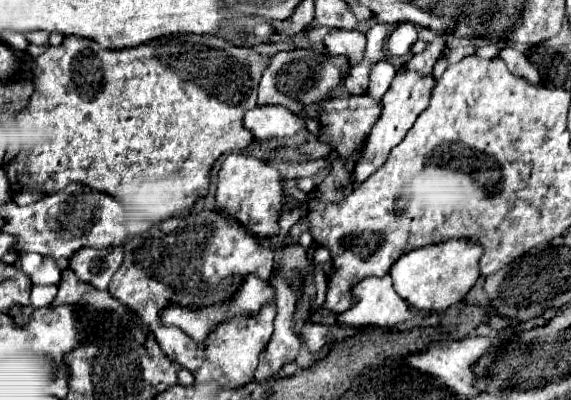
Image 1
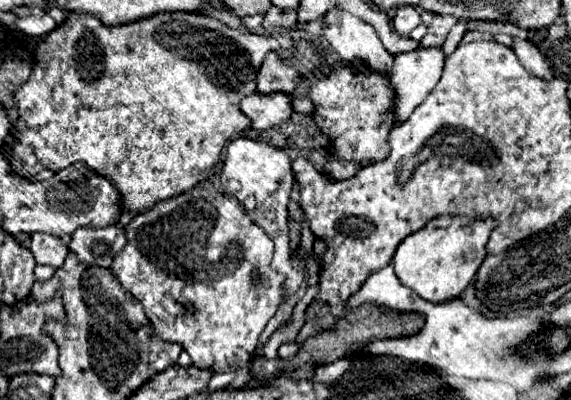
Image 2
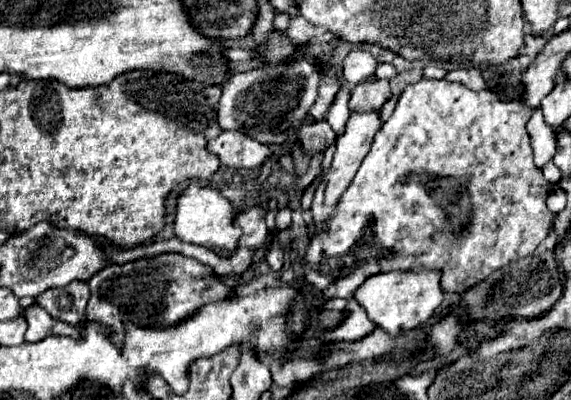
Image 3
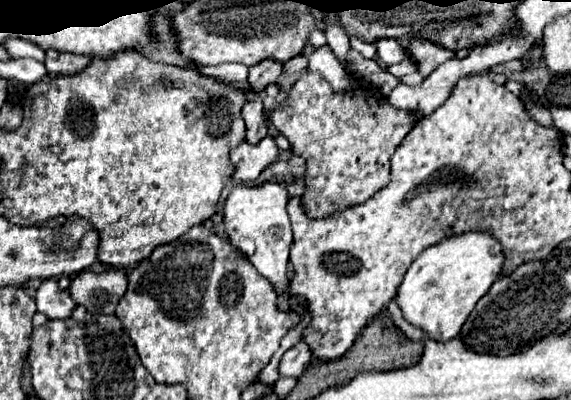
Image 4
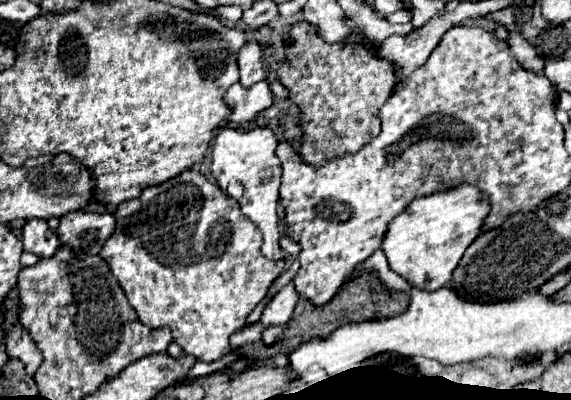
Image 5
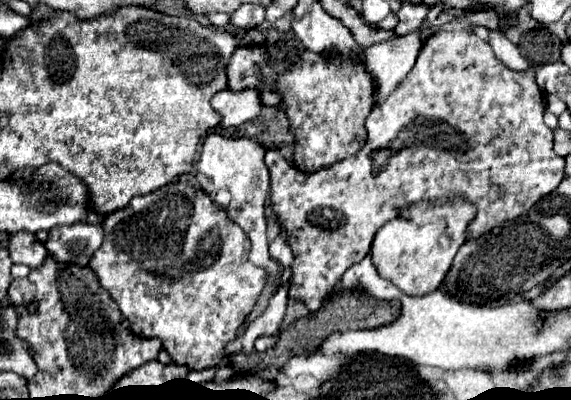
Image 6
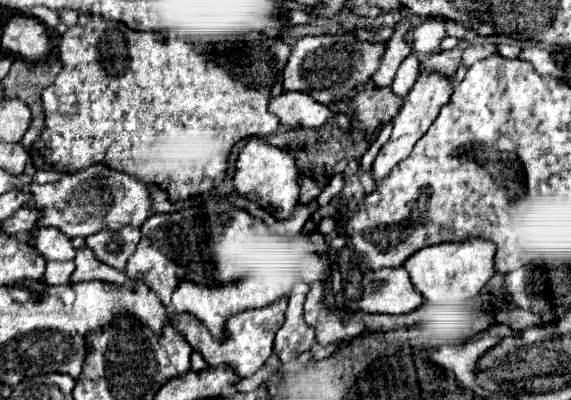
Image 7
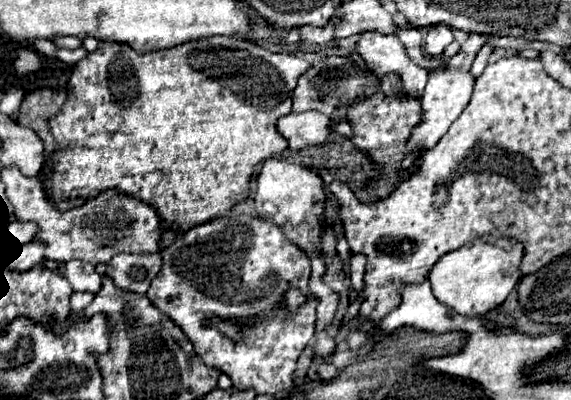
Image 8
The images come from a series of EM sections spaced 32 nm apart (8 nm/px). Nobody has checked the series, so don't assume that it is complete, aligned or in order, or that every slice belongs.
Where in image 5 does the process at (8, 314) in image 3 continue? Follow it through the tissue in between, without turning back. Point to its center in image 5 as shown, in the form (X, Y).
(38, 237)

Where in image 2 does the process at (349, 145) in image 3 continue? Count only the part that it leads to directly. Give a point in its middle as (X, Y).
(415, 74)

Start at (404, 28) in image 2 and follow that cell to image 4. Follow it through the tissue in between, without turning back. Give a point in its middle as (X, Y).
(390, 52)

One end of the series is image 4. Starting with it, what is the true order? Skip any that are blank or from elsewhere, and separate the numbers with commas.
4, 5, 6, 2, 8, 1, 7, 3

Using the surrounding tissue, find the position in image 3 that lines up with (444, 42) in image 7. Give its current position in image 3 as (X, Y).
(376, 70)

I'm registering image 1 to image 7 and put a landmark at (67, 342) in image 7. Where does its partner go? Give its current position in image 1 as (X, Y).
(54, 364)

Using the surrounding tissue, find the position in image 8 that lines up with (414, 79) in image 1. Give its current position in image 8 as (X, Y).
(449, 82)

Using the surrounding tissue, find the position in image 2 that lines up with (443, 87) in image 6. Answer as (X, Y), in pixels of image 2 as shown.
(472, 97)

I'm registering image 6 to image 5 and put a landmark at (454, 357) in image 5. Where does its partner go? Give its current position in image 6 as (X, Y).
(446, 361)

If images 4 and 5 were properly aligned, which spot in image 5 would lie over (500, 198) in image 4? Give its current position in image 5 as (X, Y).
(491, 148)

